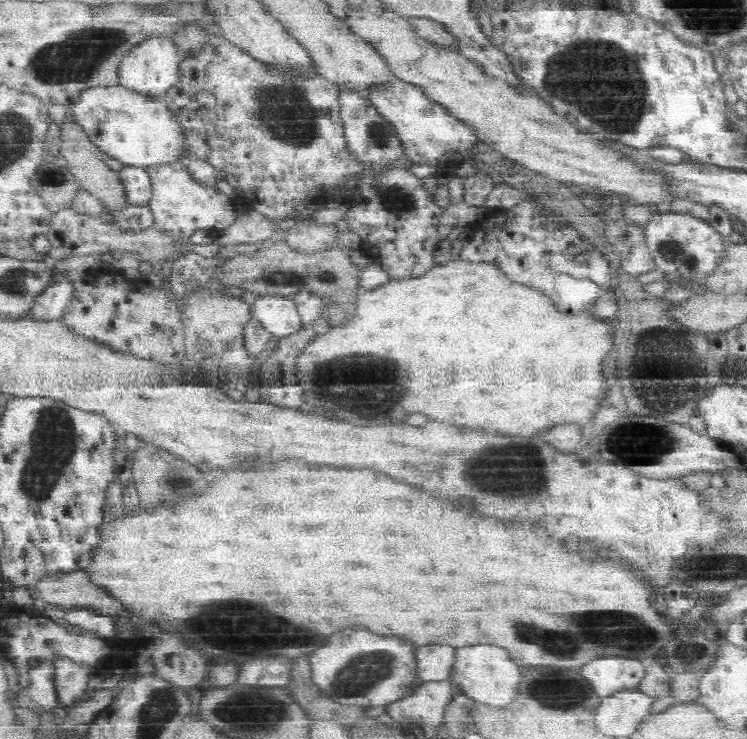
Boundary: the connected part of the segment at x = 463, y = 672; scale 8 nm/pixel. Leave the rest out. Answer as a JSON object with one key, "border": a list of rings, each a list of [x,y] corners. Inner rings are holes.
{"border":[[[476,644],[476,646],[468,646],[466,650],[456,652],[450,680],[454,684],[458,684],[458,688],[460,688],[458,692],[466,694],[478,702],[486,702],[490,706],[506,706],[518,694],[522,672],[502,648]]]}

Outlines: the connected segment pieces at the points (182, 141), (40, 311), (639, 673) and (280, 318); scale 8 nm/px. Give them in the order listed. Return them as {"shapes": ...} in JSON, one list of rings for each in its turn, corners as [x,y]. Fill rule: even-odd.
{"shapes":[[[[104,84],[80,90],[76,99],[68,108],[70,119],[82,127],[95,146],[124,164],[151,167],[194,158],[183,124],[161,97],[149,97],[120,84]]],[[[58,277],[36,296],[27,316],[36,322],[60,321],[62,310],[70,300],[70,283],[68,279]]],[[[616,656],[595,658],[579,668],[598,696],[612,696],[628,688],[637,688],[647,671],[640,661]]],[[[262,295],[250,303],[252,315],[273,334],[274,339],[298,332],[302,328],[303,320],[293,297]]]]}

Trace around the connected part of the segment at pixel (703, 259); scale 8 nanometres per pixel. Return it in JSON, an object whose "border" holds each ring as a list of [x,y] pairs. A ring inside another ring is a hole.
{"border":[[[655,212],[644,227],[645,241],[654,257],[656,268],[662,268],[666,272],[676,272],[678,276],[688,281],[705,281],[722,262],[729,247],[725,236],[707,219],[696,218],[691,214]]]}

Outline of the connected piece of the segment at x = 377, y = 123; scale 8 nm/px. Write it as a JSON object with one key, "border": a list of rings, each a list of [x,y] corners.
{"border":[[[360,91],[342,92],[338,98],[343,131],[352,154],[355,154],[362,162],[373,162],[375,166],[382,166],[405,156],[404,143],[398,129],[378,111],[378,107],[368,100],[366,94]]]}

